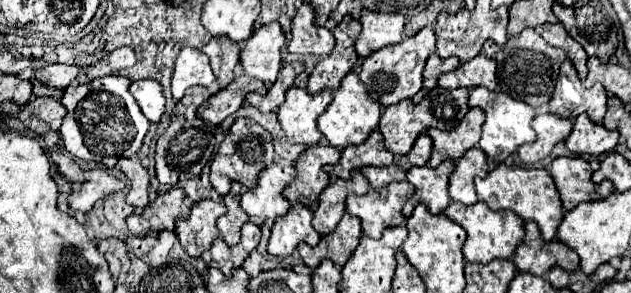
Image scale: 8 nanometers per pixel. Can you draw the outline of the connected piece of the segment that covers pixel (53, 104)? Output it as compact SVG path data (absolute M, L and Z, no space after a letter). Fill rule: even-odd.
M36 97L34 101L24 105L28 117L38 117L46 121L52 129L60 129L60 123L66 115L66 107L54 97Z

